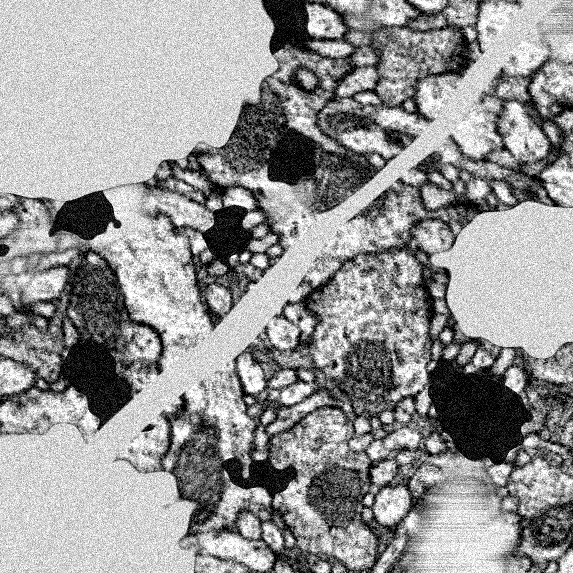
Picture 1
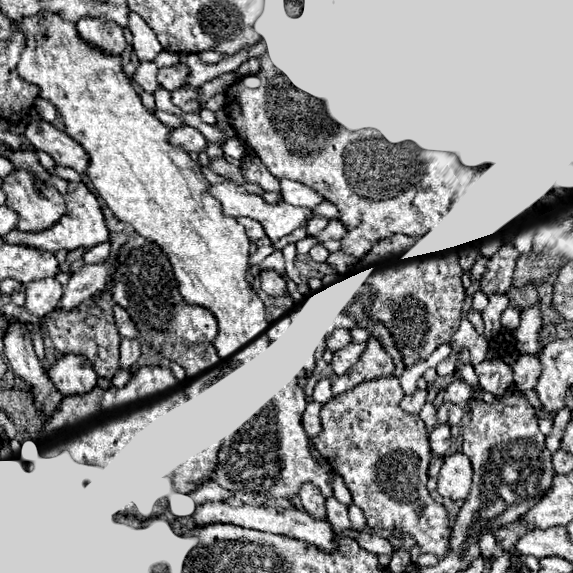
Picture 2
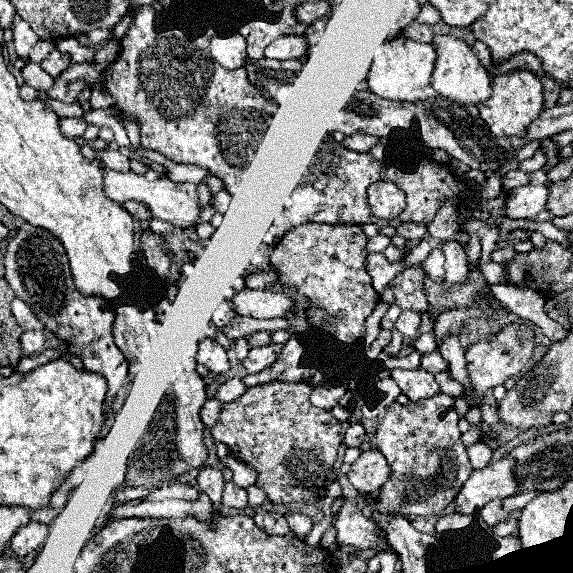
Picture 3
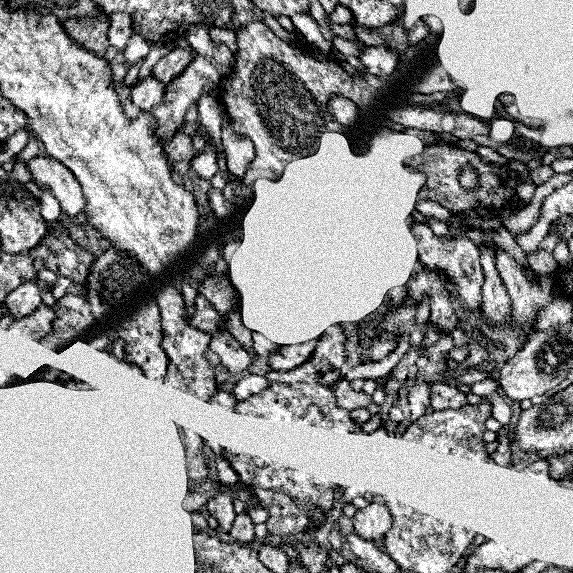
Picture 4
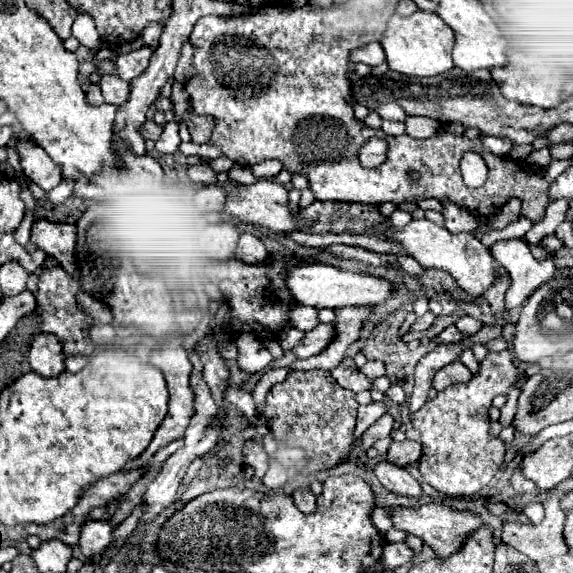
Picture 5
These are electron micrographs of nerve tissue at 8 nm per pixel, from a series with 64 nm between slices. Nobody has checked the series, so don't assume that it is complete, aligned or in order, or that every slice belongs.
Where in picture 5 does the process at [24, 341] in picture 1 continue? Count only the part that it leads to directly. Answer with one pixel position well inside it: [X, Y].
[57, 300]

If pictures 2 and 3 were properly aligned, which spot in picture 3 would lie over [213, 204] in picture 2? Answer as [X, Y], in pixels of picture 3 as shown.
[98, 190]

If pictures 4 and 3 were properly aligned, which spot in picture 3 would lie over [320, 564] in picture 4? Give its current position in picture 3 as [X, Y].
[317, 518]

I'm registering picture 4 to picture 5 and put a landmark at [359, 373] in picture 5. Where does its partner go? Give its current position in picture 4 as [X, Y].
[351, 391]

